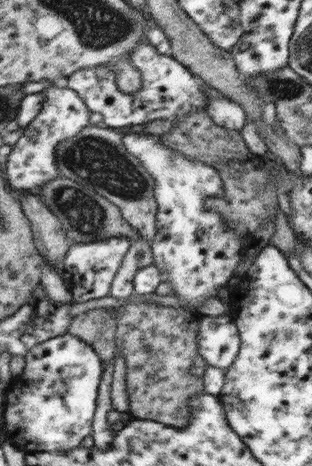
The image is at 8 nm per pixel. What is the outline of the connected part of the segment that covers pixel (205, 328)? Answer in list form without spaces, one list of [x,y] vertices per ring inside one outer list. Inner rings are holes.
[[[230,317],[205,318],[199,324],[197,345],[207,366],[226,373],[238,357],[241,338],[237,326]]]

